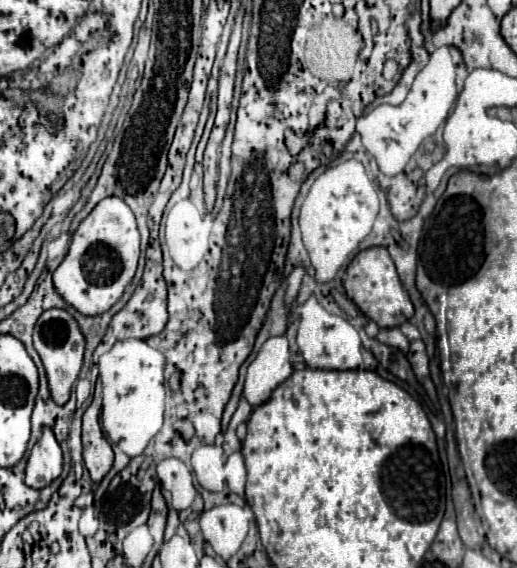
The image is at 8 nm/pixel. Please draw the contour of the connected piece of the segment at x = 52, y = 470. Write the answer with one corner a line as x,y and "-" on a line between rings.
42,427
42,437
34,443
26,463
26,485
34,489
46,487
62,473
62,449
54,433

